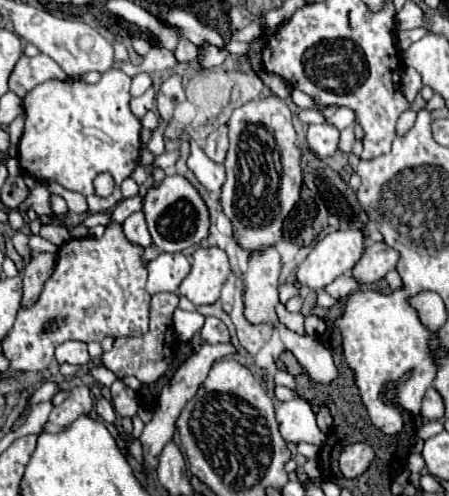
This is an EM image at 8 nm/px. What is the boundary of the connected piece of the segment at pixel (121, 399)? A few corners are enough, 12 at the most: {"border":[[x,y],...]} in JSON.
{"border":[[121,380],[111,386],[111,402],[119,416],[139,410],[135,392]]}

